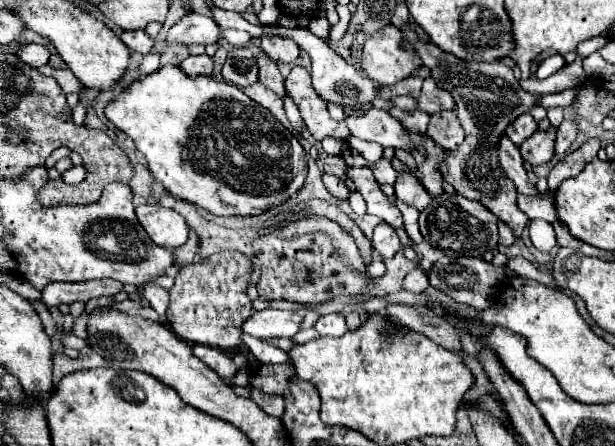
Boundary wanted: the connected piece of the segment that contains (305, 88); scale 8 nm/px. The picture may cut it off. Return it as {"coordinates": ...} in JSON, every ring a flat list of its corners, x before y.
{"coordinates":[[294,67,286,77,286,93,294,99,300,109,300,115,306,123,306,129,314,139,322,141,324,137,348,139,350,131,344,123,334,121,324,105,324,99,314,91,310,73,303,67]]}

